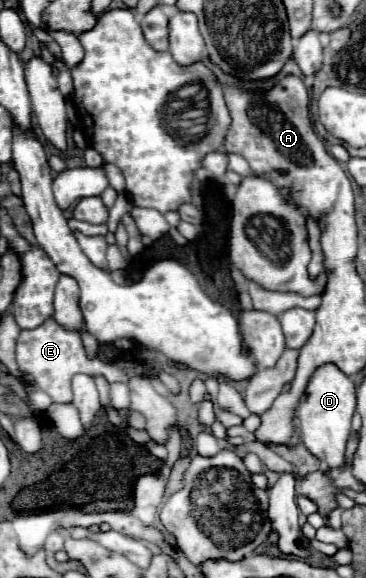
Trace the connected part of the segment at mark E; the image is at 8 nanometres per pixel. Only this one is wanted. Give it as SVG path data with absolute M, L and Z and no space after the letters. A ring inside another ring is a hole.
M51 317L35 329L21 331L19 341L17 341L17 365L19 365L19 371L25 375L31 375L35 387L45 391L55 403L71 403L73 401L71 379L77 373L103 375L109 383L113 383L113 381L127 383L129 381L127 369L121 363L113 365L113 363L103 363L101 359L89 359L83 349L83 343L81 343L81 333L63 329Z

